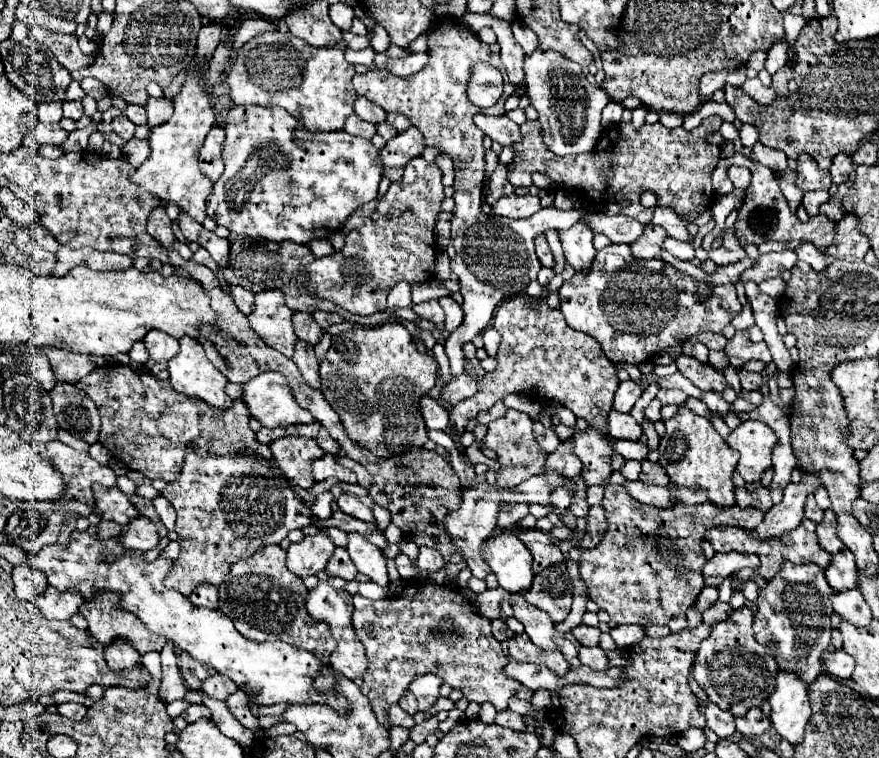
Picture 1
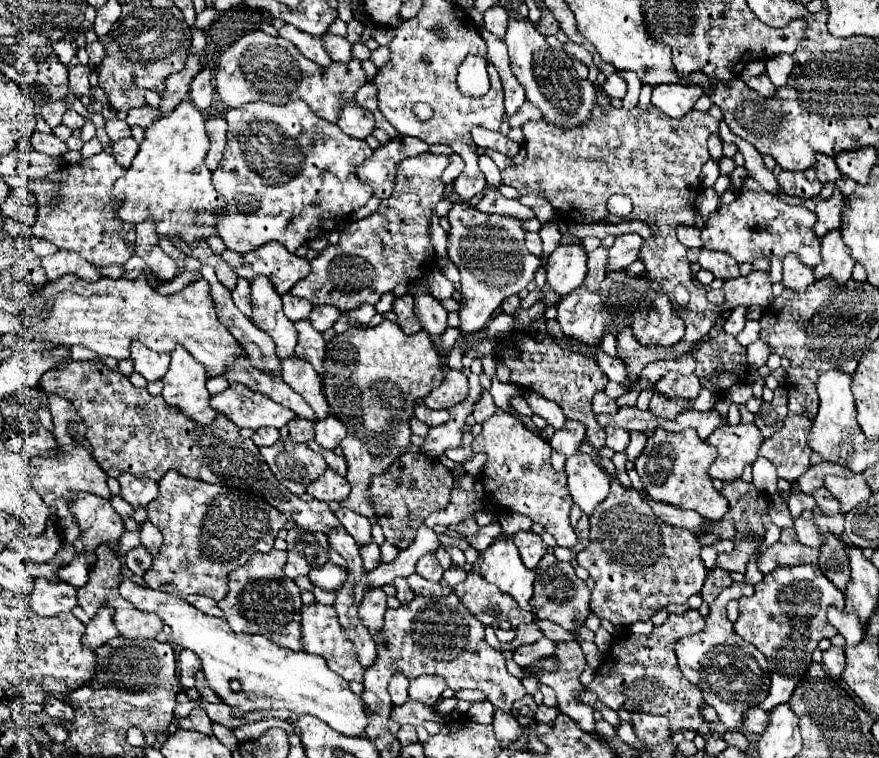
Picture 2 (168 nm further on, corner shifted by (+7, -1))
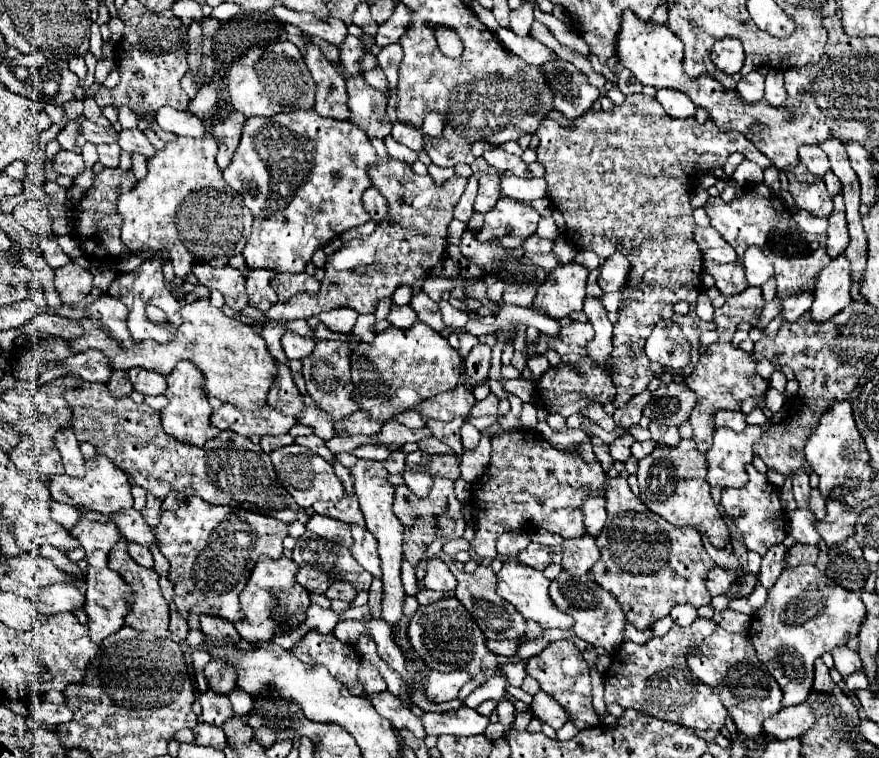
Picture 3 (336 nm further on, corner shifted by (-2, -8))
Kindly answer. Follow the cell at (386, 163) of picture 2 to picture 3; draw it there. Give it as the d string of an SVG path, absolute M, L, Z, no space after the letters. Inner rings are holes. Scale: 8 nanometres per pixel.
M374 186L368 188L368 190L364 192L364 196L362 196L362 204L364 204L366 212L370 214L370 220L372 220L372 222L380 224L380 222L384 220L386 212L388 212L388 202L384 200L384 196L382 196Z

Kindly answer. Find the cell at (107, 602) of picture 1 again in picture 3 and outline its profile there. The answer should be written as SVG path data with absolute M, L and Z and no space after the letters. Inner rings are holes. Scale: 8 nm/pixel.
M120 538L120 542L110 550L108 564L110 564L110 568L112 568L114 572L118 572L118 574L124 578L124 582L126 582L126 584L132 588L132 592L136 594L136 598L132 600L132 606L130 606L130 610L128 610L128 614L126 614L126 626L130 626L130 628L134 628L134 630L138 630L138 632L150 632L150 634L154 634L154 636L158 636L158 638L170 636L170 630L168 630L170 612L168 612L168 604L166 604L166 600L164 600L162 592L160 592L160 586L158 586L158 578L160 578L160 576L158 576L154 570L150 570L150 568L138 566L138 564L130 558L130 554L128 554L128 550L126 550L126 540L124 540L124 538Z

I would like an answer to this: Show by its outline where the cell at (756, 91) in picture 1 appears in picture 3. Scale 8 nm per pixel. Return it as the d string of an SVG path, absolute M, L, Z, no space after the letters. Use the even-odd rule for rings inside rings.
M772 68L766 76L766 96L764 100L770 106L782 106L786 100L786 90L784 90L784 72L778 68Z

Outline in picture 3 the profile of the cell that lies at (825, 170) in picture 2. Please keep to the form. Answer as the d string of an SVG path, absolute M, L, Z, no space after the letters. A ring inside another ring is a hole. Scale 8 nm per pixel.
M800 146L798 148L798 156L800 156L800 162L804 166L808 166L808 170L812 174L818 174L818 176L824 176L824 172L830 168L830 160L828 156L822 152L820 146Z

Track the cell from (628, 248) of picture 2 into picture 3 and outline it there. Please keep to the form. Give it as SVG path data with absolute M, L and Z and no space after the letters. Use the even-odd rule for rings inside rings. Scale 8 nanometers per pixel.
M618 248L614 256L606 258L600 266L600 276L598 276L598 284L602 288L602 292L616 292L624 286L626 276L630 272L630 264L626 260L626 256L622 254L622 250Z

